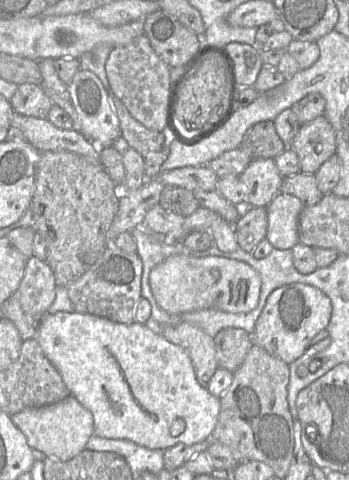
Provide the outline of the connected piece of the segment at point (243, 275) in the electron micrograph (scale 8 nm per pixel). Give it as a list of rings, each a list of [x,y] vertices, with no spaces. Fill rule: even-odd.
[[[187,251],[171,255],[154,266],[149,277],[152,294],[169,314],[214,308],[229,313],[246,313],[259,301],[261,277],[249,264],[223,256],[194,257]]]

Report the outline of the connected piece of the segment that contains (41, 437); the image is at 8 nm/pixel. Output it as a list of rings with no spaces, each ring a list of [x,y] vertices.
[[[74,396],[42,407],[29,407],[11,416],[13,424],[25,435],[33,450],[43,452],[47,457],[68,461],[86,449],[88,440],[94,434],[94,419]]]

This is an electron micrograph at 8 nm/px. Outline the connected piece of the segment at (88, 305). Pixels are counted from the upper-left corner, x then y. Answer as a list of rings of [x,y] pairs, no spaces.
[[[109,243],[101,258],[68,285],[68,296],[74,312],[103,317],[113,322],[133,323],[136,305],[142,297],[142,272],[143,264],[137,253],[127,253]]]

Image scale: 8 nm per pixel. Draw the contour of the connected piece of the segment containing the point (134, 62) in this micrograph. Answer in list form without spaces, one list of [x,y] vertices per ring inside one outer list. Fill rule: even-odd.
[[[145,34],[129,44],[112,49],[105,63],[105,71],[115,96],[130,114],[149,130],[168,134],[168,95],[170,67],[153,50]]]

